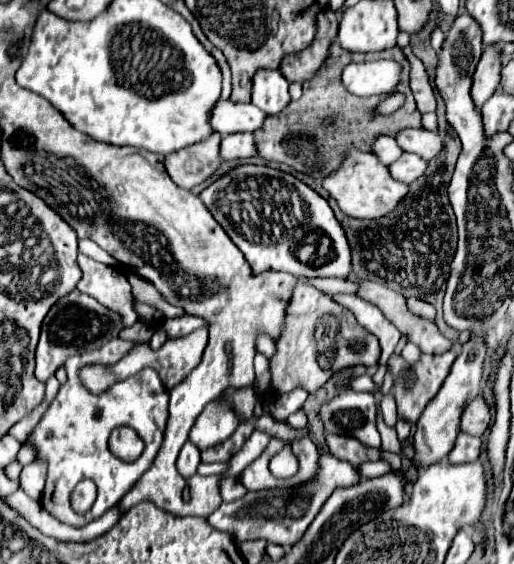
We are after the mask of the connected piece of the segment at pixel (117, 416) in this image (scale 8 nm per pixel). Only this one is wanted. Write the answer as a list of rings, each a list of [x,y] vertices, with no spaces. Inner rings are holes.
[[[114,339],[106,343],[104,347],[100,347],[98,351],[70,357],[64,365],[68,371],[68,381],[60,387],[56,399],[52,401],[42,421],[36,425],[34,433],[23,443],[23,445],[34,446],[37,450],[37,457],[48,461],[48,481],[42,493],[44,509],[56,519],[60,519],[62,523],[68,523],[72,527],[82,527],[98,519],[108,509],[112,509],[134,487],[134,483],[144,475],[144,471],[152,465],[164,439],[164,429],[166,429],[166,419],[168,419],[168,389],[164,387],[156,371],[144,369],[124,381],[114,383],[108,391],[100,395],[90,393],[78,377],[78,371],[84,365],[116,363],[128,349],[130,349],[130,341]],[[122,425],[134,427],[138,435],[142,437],[142,441],[146,443],[146,451],[134,463],[120,461],[108,449],[108,437],[112,429],[122,427]],[[84,479],[92,479],[96,483],[98,497],[92,509],[80,515],[72,511],[70,495],[74,487]]]

